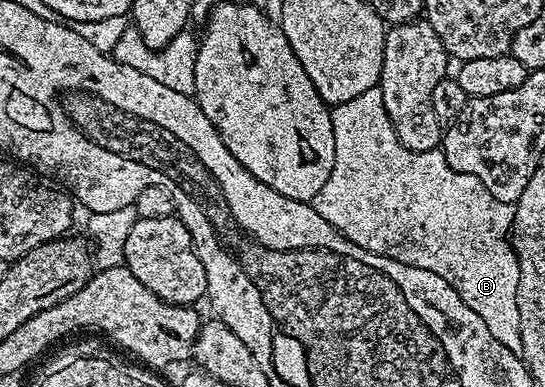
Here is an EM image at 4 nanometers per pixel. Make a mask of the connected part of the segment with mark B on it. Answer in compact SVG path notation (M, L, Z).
M373 87L360 93L360 97L352 97L352 101L333 104L330 116L332 117L332 133L336 137L336 161L332 165L332 173L328 177L328 181L324 181L324 189L320 189L320 193L312 201L312 206L316 209L316 213L320 213L320 217L324 217L324 221L328 225L332 225L338 234L348 241L360 245L360 249L368 249L368 253L383 255L389 259L400 261L404 265L428 269L428 273L436 273L436 277L444 277L444 281L448 281L448 285L452 289L456 289L456 293L462 298L464 305L468 305L468 309L472 309L472 313L476 313L480 317L480 321L484 321L484 325L488 325L488 333L492 333L492 337L496 337L496 341L500 341L500 345L504 345L512 352L517 352L520 348L518 306L516 305L518 266L508 238L508 224L512 219L511 208L507 204L501 203L496 197L492 197L492 193L488 193L488 189L484 189L484 185L480 185L480 181L476 181L476 177L452 169L441 149L436 151L404 149L404 145L400 143L392 129L392 121L388 117L388 113L382 108L383 103L382 91L379 87Z

